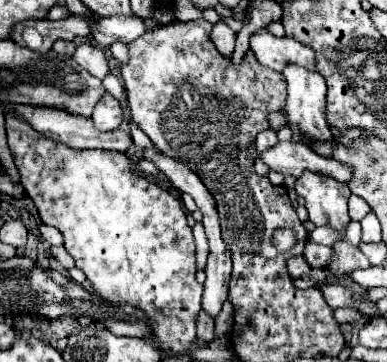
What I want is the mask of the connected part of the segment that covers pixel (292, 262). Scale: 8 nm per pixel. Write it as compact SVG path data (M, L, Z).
M293 256L287 260L287 268L289 268L289 274L293 278L301 278L305 274L309 274L313 268L309 266L309 262L305 260L305 256Z

